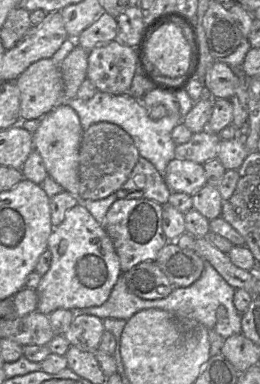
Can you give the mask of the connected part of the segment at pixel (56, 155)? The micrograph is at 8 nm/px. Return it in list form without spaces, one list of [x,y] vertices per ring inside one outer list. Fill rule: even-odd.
[[[59,105],[41,118],[40,124],[33,133],[33,149],[42,157],[47,174],[60,184],[64,191],[77,196],[79,192],[79,150],[83,129],[76,111],[68,105]]]

